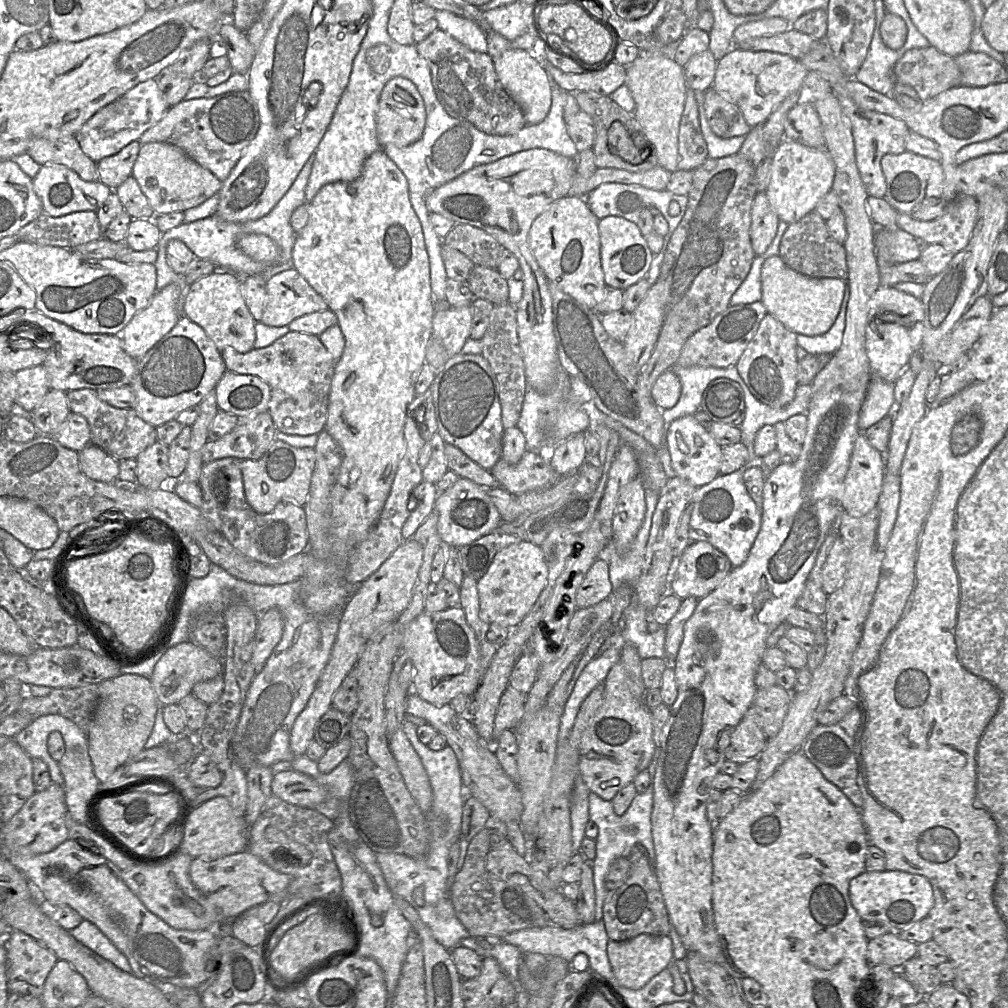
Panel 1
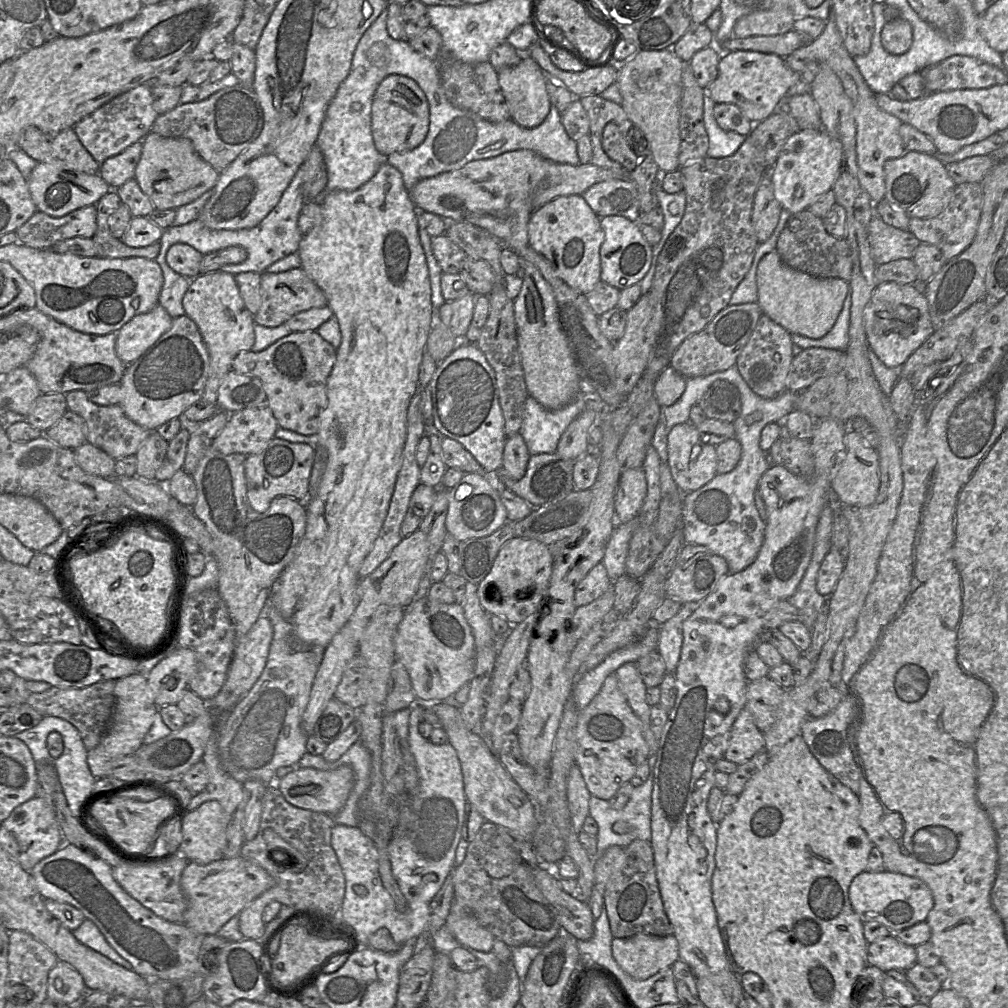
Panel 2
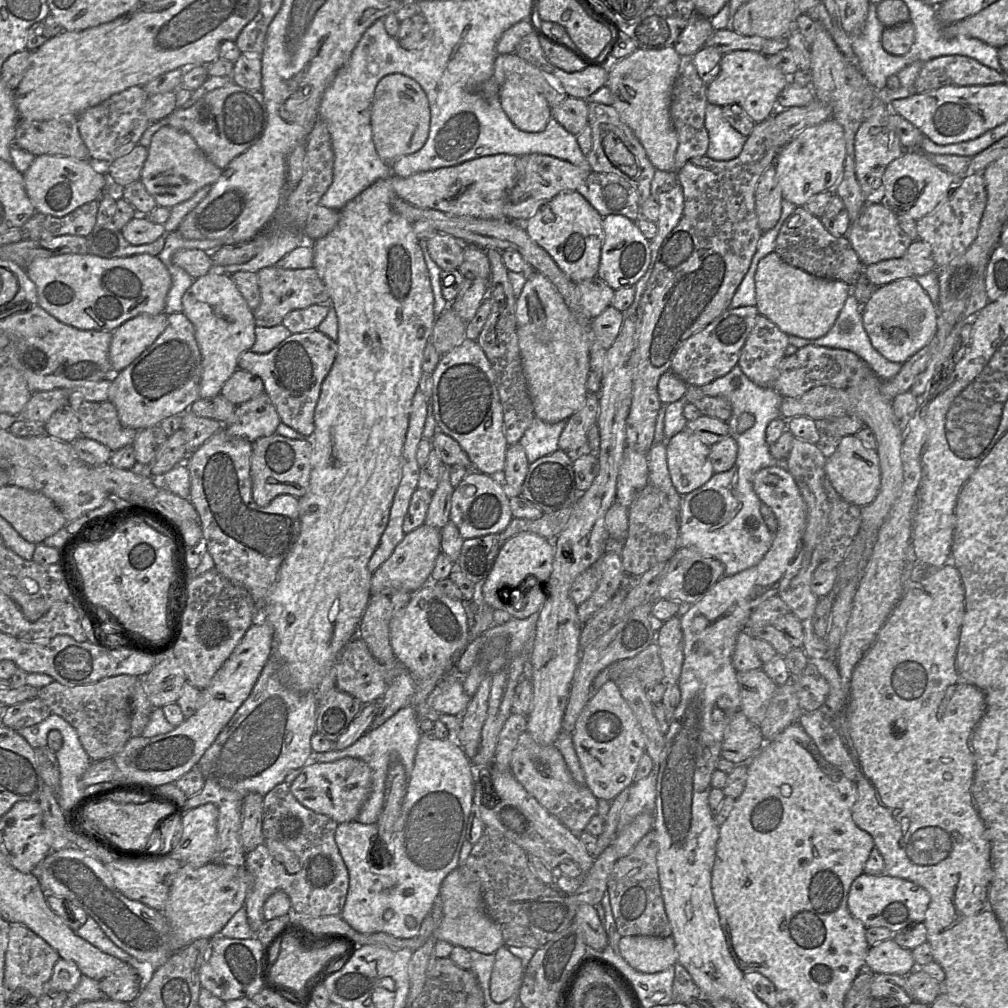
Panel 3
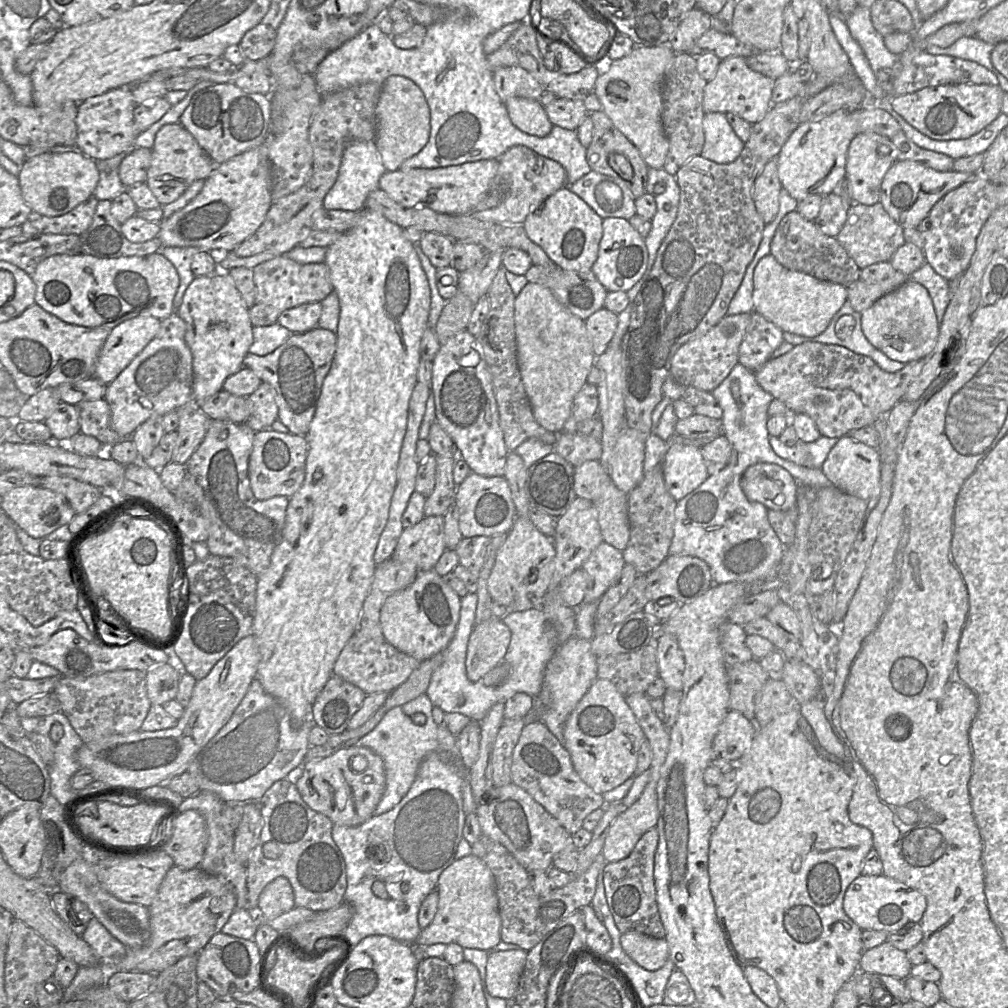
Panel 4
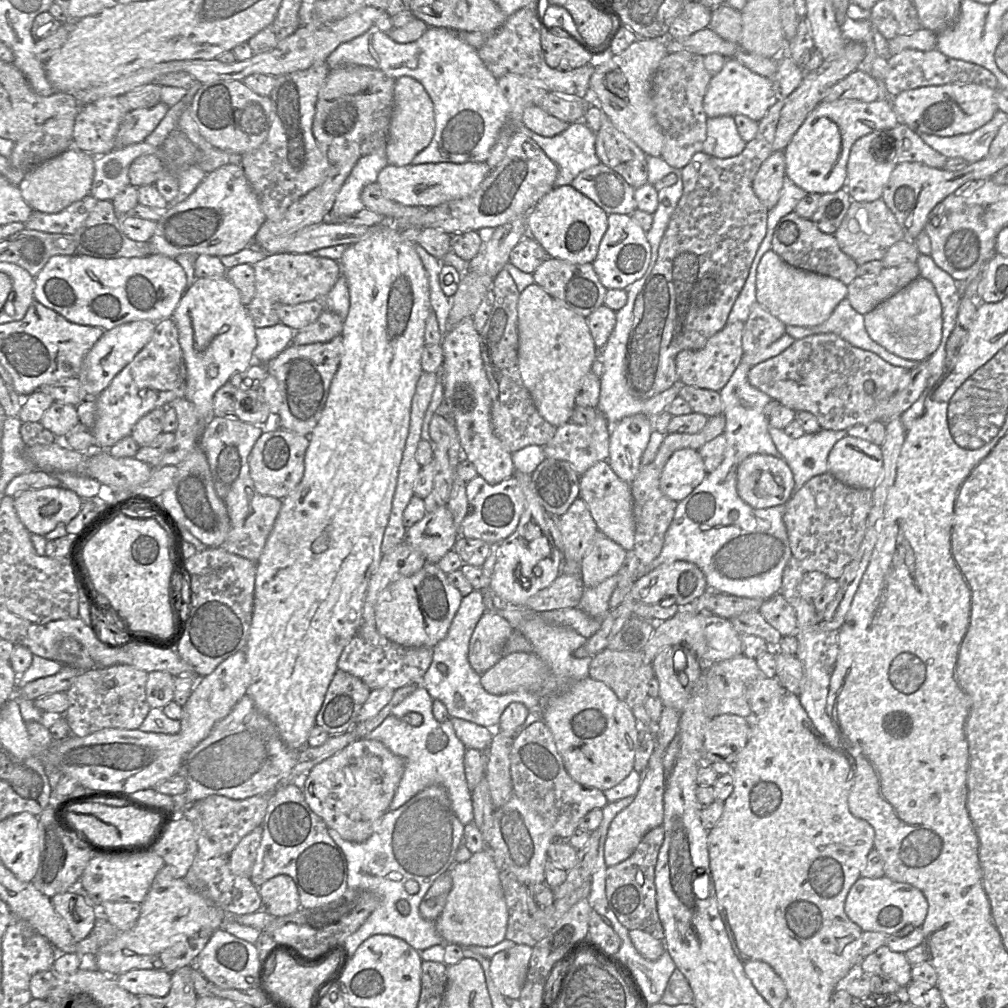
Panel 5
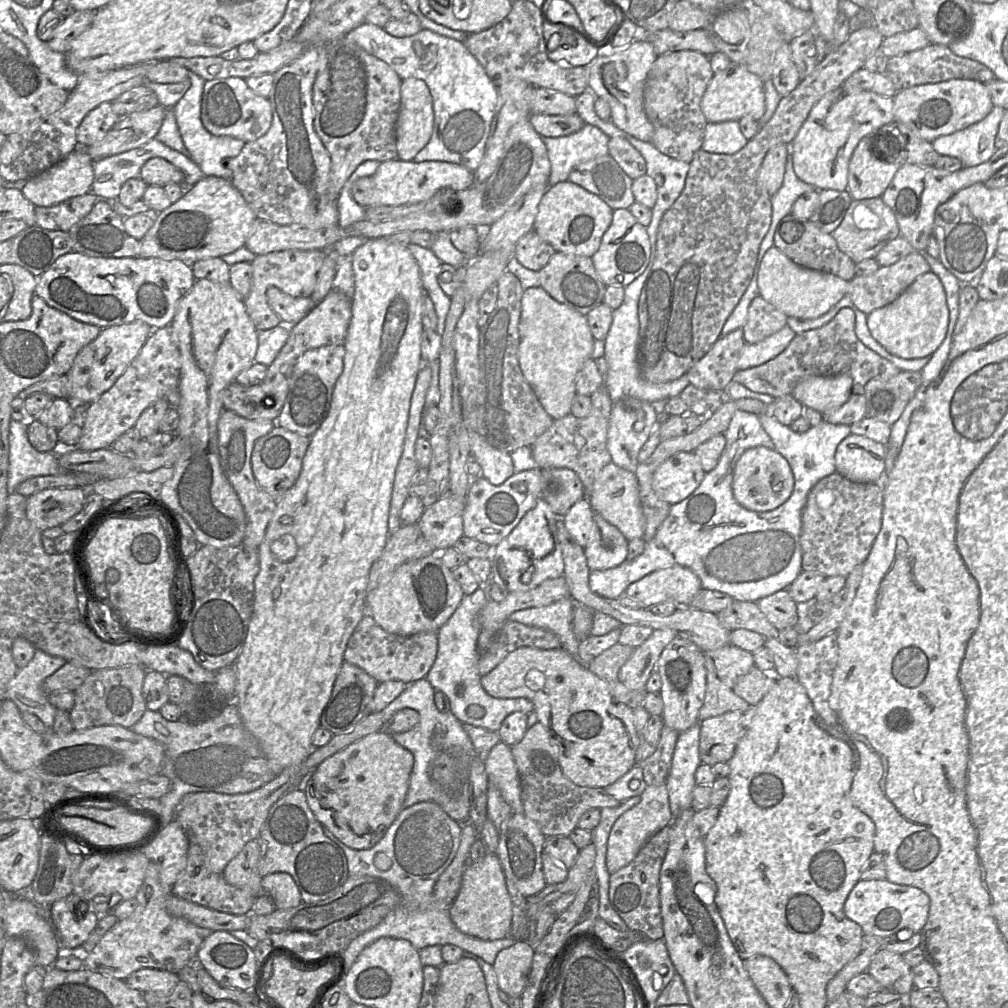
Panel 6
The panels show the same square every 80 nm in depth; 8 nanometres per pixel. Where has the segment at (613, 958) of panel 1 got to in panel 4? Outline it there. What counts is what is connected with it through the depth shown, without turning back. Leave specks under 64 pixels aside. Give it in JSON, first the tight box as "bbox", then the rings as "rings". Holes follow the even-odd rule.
{"bbox":[620,932,669,971],"rings":[[[627,932],[621,935],[620,942],[627,955],[648,971],[662,968],[669,959],[669,947],[665,938]]]}

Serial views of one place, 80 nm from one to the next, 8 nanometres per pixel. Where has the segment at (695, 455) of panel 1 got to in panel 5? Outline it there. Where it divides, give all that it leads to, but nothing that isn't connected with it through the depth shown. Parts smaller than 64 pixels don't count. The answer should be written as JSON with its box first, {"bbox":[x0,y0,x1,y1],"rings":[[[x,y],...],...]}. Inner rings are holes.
{"bbox":[660,448,707,502],"rings":[[[684,448],[672,454],[661,476],[660,489],[675,502],[685,499],[707,476],[698,450]]]}

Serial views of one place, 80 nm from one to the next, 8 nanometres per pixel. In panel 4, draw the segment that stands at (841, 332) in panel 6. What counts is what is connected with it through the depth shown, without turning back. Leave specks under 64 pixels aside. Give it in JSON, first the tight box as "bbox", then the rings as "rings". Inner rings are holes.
{"bbox":[754,341,924,438],"rings":[[[807,341],[795,345],[789,352],[771,357],[754,372],[758,384],[776,400],[782,401],[792,414],[806,414],[816,424],[823,436],[841,438],[853,430],[874,425],[880,417],[903,399],[910,383],[920,374],[924,359],[914,360],[894,372],[882,370],[870,357],[835,344]]]}

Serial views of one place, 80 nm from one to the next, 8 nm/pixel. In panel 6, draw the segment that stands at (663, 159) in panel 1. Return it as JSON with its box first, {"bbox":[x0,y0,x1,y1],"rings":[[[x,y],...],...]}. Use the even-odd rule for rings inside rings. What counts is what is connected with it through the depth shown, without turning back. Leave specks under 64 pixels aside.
{"bbox":[587,38,657,142],"rings":[[[637,38],[626,47],[611,50],[604,56],[596,56],[587,65],[587,85],[596,97],[609,104],[610,121],[619,129],[645,142],[652,141],[654,128],[644,110],[644,85],[657,57],[651,43]]]}

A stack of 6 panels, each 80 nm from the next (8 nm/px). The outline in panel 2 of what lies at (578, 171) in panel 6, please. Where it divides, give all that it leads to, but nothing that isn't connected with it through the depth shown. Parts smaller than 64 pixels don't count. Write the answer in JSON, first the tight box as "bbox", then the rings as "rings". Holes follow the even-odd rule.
{"bbox":[582,179,638,223],"rings":[[[627,179],[596,183],[582,197],[600,218],[617,215],[638,223],[638,191],[636,185]]]}

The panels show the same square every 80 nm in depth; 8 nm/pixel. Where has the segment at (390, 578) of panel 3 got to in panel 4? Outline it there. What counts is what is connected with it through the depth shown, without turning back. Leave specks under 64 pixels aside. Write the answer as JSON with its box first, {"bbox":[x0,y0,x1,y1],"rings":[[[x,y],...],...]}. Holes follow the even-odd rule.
{"bbox":[390,516,447,571],"rings":[[[425,516],[419,523],[405,528],[390,558],[397,562],[410,562],[418,571],[434,569],[441,555],[447,550],[444,541],[444,517]]]}

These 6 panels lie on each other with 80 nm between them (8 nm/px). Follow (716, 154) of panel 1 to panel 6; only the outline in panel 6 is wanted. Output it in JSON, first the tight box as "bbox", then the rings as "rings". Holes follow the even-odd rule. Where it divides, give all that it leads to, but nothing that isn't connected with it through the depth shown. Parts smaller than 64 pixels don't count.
{"bbox":[701,121,747,154],"rings":[[[738,121],[707,122],[701,149],[714,154],[734,154],[747,142]]]}

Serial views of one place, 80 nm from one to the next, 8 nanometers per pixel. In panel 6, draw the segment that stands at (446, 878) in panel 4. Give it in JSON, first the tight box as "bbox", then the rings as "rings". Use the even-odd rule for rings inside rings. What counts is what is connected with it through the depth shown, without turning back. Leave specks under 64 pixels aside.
{"bbox":[449,852,512,940],"rings":[[[488,852],[481,861],[472,863],[465,868],[458,894],[449,907],[450,919],[463,934],[483,940],[498,940],[509,935],[512,914],[512,901],[502,864],[496,854]]]}

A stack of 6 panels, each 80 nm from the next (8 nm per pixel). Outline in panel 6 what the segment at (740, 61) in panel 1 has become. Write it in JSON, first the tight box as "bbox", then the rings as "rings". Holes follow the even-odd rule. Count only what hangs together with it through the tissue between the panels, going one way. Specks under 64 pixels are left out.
{"bbox":[701,62,766,122],"rings":[[[731,62],[722,72],[714,74],[701,99],[701,110],[707,122],[739,121],[750,116],[756,121],[764,115],[766,109],[764,80],[748,71],[744,65]]]}

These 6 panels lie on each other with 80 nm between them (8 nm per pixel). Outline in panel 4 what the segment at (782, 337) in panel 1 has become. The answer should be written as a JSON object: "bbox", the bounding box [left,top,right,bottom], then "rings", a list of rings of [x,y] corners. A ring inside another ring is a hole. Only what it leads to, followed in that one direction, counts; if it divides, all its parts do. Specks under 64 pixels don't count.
{"bbox":[739,311,785,371],"rings":[[[753,311],[739,347],[739,363],[758,371],[785,341],[783,334],[777,325]]]}

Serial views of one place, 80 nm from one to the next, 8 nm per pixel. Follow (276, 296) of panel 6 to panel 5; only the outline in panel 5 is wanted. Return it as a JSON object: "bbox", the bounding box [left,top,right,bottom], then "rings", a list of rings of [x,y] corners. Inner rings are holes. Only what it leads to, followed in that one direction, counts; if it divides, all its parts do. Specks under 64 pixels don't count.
{"bbox":[274,299,324,331],"rings":[[[316,299],[296,305],[276,303],[274,309],[280,323],[298,331],[318,318],[324,309],[324,304],[323,300]]]}

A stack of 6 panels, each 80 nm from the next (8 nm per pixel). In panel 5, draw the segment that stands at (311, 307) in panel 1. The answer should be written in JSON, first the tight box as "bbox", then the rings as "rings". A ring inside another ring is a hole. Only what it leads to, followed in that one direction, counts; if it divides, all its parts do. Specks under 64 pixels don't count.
{"bbox":[246,253,341,328],"rings":[[[310,253],[267,254],[252,267],[255,275],[255,294],[246,307],[256,328],[273,326],[280,322],[274,309],[276,303],[296,305],[324,299],[341,275],[339,262]]]}

